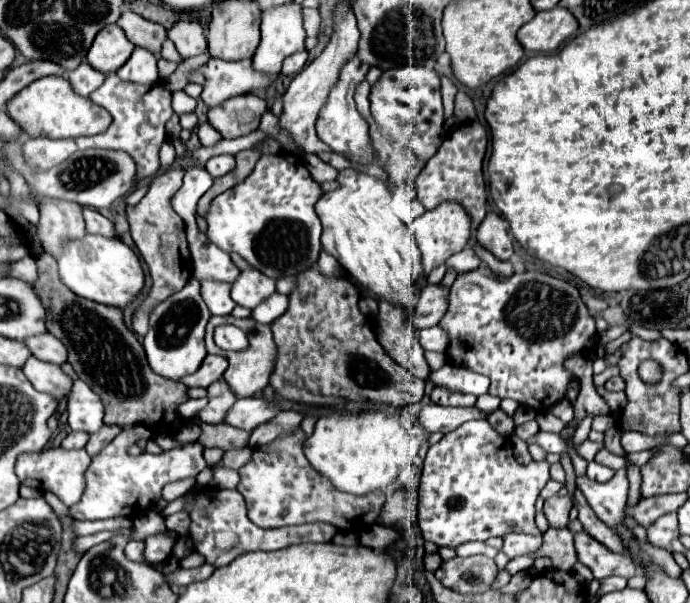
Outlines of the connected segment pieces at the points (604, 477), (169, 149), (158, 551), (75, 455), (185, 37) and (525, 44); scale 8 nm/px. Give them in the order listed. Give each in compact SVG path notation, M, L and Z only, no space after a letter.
M588 462L588 478L596 480L596 482L608 482L612 478L612 474L614 474L614 470L600 466L596 462Z
M172 142L162 144L162 148L160 148L160 164L162 164L162 168L170 168L174 162L176 162L176 152L174 152Z
M160 532L156 536L148 536L144 540L146 548L144 548L144 558L150 564L162 564L168 561L172 554L172 546L176 544L176 538L168 538L168 534Z
M58 446L58 448L48 448L42 452L22 454L16 462L16 474L20 478L20 484L32 486L38 490L50 490L66 506L72 506L84 494L84 472L88 466L90 466L90 456L86 450L64 450L62 446Z
M184 20L176 22L168 30L168 38L174 42L182 58L192 58L206 52L204 28L198 22L184 22Z
M566 8L538 12L528 24L518 30L518 42L526 52L552 54L558 46L578 30L576 18Z

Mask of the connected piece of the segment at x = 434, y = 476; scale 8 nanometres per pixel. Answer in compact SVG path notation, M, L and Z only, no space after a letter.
M474 420L458 426L456 430L448 432L438 444L430 446L422 480L420 480L420 504L418 504L418 518L420 530L424 540L430 540L438 546L456 548L458 544L470 540L488 540L492 536L504 536L512 532L524 534L542 534L534 524L534 502L548 482L548 462L532 462L522 466L516 462L512 452L512 440L500 436L488 420Z

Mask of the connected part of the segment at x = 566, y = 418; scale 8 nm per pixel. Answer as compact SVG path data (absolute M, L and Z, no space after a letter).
M562 400L562 402L556 402L556 406L552 406L552 414L558 416L564 424L568 424L574 418L574 408L568 400Z

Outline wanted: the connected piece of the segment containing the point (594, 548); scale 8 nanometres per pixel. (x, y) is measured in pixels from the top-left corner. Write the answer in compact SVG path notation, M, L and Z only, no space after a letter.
M586 532L574 534L574 540L576 540L578 560L592 570L596 580L608 576L632 578L636 574L636 562L632 562L628 556L612 554L606 546L600 546L600 542L596 542Z

